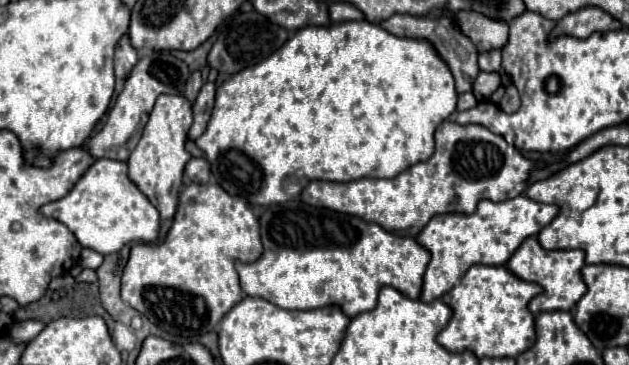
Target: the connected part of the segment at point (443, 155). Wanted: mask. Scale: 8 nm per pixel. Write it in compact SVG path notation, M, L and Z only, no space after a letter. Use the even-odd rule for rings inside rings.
M444 121L436 131L436 151L428 161L412 165L394 179L360 179L348 183L310 181L300 193L300 199L312 207L324 207L378 223L388 233L400 237L416 237L436 215L472 215L482 199L506 201L522 195L528 187L530 173L538 165L538 161L522 157L518 149L482 125Z

